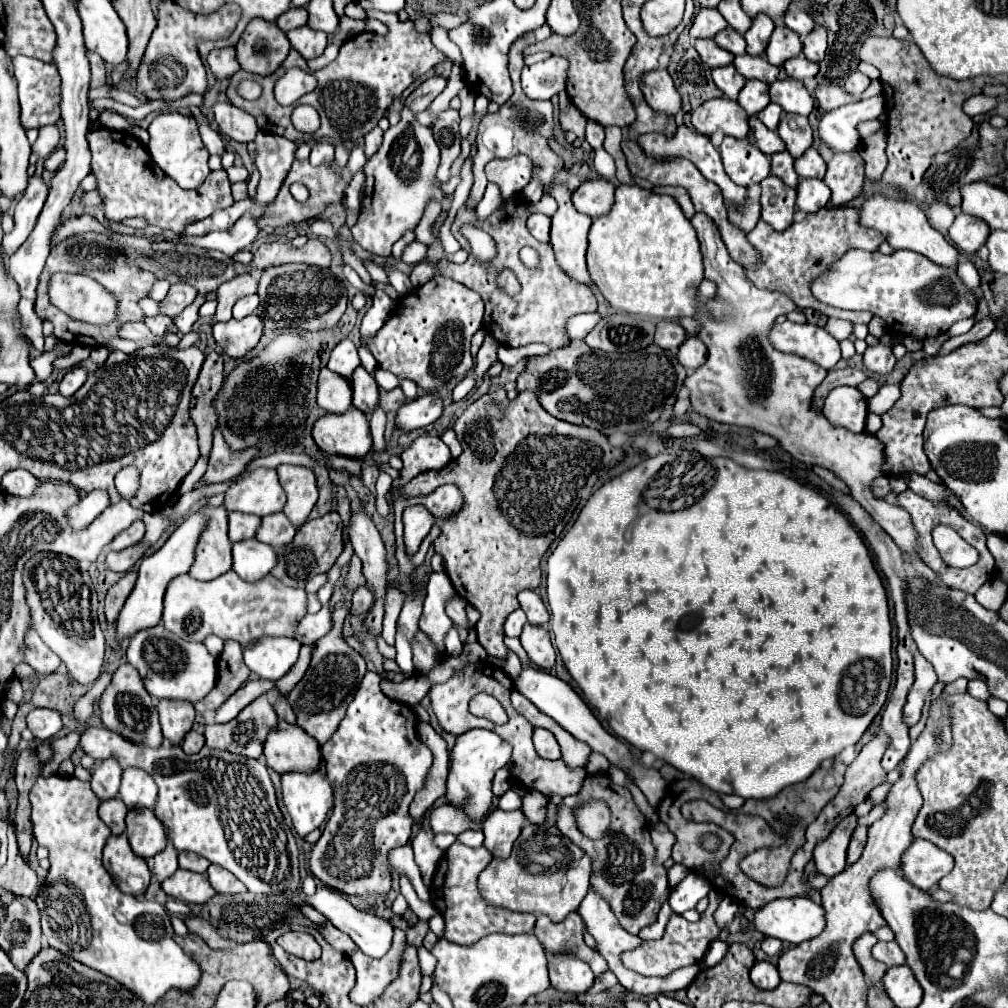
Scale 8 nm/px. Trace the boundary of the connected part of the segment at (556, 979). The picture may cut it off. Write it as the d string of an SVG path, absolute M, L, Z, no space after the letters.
M549 957L549 979L551 987L569 995L583 995L593 987L593 973L587 969L585 961L575 961L575 957Z

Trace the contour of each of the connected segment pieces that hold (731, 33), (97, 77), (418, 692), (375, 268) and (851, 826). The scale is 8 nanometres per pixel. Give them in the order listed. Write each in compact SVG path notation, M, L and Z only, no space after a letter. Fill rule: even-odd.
M731 27L723 29L721 33L717 33L717 35L713 37L713 41L715 41L719 47L727 49L729 53L733 53L733 55L743 55L743 53L745 53L745 39L743 39L743 35L739 35L739 33L737 33L735 29L731 29Z
M87 51L87 57L89 57L89 63L91 63L91 73L93 73L93 79L91 79L91 87L101 87L105 85L105 77L107 77L107 71L105 71L105 63L99 55Z
M413 675L409 679L405 679L403 683L383 683L383 693L395 701L407 703L407 705L417 705L425 695L427 695L427 679Z
M365 259L365 261L363 261L363 265L365 265L365 269L369 271L369 275L371 275L371 279L373 279L373 281L377 281L377 283L389 283L387 273L383 271L383 267L379 267L373 259Z
M845 817L831 833L831 837L815 847L815 867L817 873L833 877L845 869L845 853L849 839L857 827L857 817Z

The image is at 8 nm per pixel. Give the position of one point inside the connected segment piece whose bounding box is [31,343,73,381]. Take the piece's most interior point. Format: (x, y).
(43, 365)

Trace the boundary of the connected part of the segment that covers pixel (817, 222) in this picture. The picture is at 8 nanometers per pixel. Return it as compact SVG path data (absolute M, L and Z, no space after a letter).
M823 207L817 213L807 215L801 223L793 223L789 229L785 229L781 233L771 229L763 221L759 221L755 225L755 229L747 233L747 239L761 253L759 265L755 269L747 271L747 277L751 279L751 283L757 285L759 289L779 291L779 293L787 295L797 307L811 307L827 317L847 319L851 323L865 323L865 325L871 321L873 315L867 311L843 311L843 309L835 309L835 307L815 301L815 297L811 295L811 289L809 289L809 283L819 273L823 273L823 269L827 269L827 265L835 263L849 249L875 251L881 245L881 241L883 241L881 233L875 233L869 227L863 227L859 223L857 209L853 209L853 207L839 207L839 209Z

